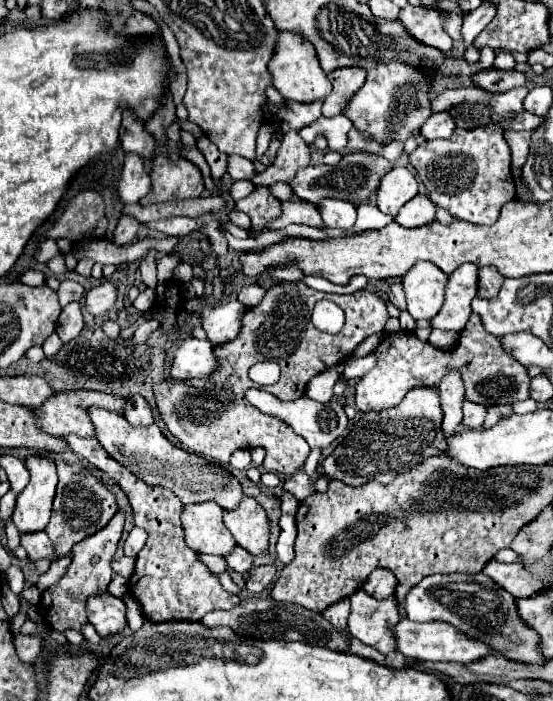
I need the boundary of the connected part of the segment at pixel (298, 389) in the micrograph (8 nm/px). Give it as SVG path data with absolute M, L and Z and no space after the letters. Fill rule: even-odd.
M301 282L279 284L265 292L263 300L257 306L251 306L243 314L243 326L235 340L215 346L215 356L219 360L219 368L203 378L187 378L175 380L167 378L153 386L157 410L167 426L167 430L183 444L183 448L193 454L209 460L211 464L227 466L229 456L241 448L257 448L261 446L267 456L263 468L267 472L291 476L295 474L307 454L307 442L301 436L295 436L287 424L279 418L267 416L259 412L253 404L247 402L245 392L249 388L267 390L275 394L279 400L295 400L305 394L305 384L323 368L333 366L337 362L345 362L351 352L373 332L383 332L387 324L387 308L385 300L369 290L359 290L353 294L325 294L317 292ZM317 300L331 300L345 312L345 326L337 334L323 334L311 324L311 308ZM271 360L281 366L281 378L273 386L259 386L249 380L247 370L255 362Z

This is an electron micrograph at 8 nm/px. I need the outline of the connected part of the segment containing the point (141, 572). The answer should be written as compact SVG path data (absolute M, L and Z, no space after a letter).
M75 434L61 438L75 454L85 458L91 466L99 468L121 486L131 502L135 526L147 530L149 534L147 544L137 556L135 572L129 578L129 594L139 600L143 614L149 620L201 620L211 610L229 610L239 604L239 596L229 594L219 584L217 576L197 560L197 552L191 552L191 548L183 544L183 526L179 524L179 508L183 508L183 504L175 498L175 494L165 492L165 488L149 488L141 480L135 480L131 472L121 468L121 464L115 464L115 460L111 460L111 456L107 456L107 452L99 448L99 442L95 438L79 438Z

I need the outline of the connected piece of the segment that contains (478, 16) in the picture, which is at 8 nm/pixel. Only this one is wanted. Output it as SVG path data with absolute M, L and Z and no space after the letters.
M481 4L463 18L461 32L466 47L471 45L481 30L491 22L491 16L495 16L495 8L491 4Z

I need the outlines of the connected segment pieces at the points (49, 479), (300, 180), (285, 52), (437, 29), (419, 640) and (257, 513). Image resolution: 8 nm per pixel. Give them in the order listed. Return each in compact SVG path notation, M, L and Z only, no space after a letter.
M27 456L25 466L29 470L29 484L17 494L13 522L19 532L39 532L47 526L51 516L51 500L55 496L57 470L55 460L49 456Z
M353 152L353 154L343 154L343 158L335 166L307 166L295 174L295 178L289 182L291 190L307 202L321 200L323 196L339 198L339 200L349 200L351 204L359 204L369 200L375 194L375 188L379 186L379 180L391 170L391 162L385 158L379 158L377 154L367 154L367 152Z
M279 30L277 44L275 44L273 56L271 56L269 64L267 64L267 70L269 70L271 78L273 78L273 86L287 100L315 102L315 100L323 100L331 92L331 82L327 80L325 72L319 68L315 48L311 48L311 42L301 40L301 36L295 36L293 32Z
M405 6L405 8L401 8L397 20L417 42L433 46L441 52L451 50L453 40L447 36L447 32L441 26L443 18L441 18L439 10L435 10L435 8L425 10L421 6Z
M401 620L397 622L393 628L393 638L397 642L397 650L405 656L405 658L413 658L413 660L435 660L435 662L461 662L461 664L469 664L471 660L479 660L487 654L491 654L491 648L487 648L483 642L475 642L475 640L467 640L467 636L463 636L461 632L455 632L455 628L451 628L451 624L439 624L439 622L425 622L425 624L417 624L411 620Z
M243 496L235 510L223 512L223 522L233 534L237 546L245 548L253 556L267 554L269 522L263 506L257 500Z

